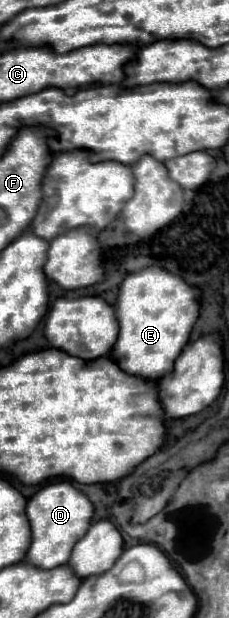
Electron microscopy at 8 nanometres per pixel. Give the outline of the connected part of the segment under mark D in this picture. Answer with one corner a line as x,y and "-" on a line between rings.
57,481
57,483
45,485
41,491
37,491
29,499
29,505
27,505
27,517
31,523
33,541
25,561
35,563
35,567
43,567
43,569
65,565
71,557
75,543
87,533
93,513
95,513
95,507
89,501
89,497
79,489
75,489
69,481

